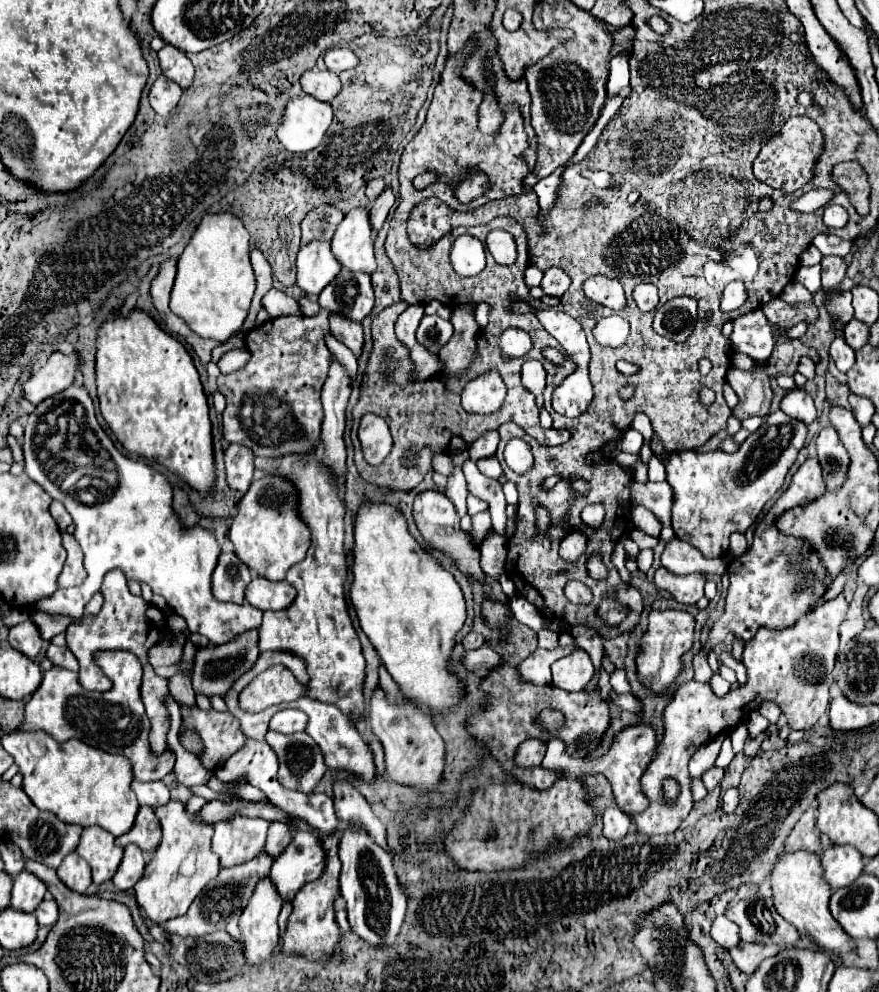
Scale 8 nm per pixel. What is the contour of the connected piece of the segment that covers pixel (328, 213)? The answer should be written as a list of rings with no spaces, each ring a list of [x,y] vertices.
[[[320,205],[312,209],[302,221],[302,245],[310,241],[332,241],[338,223],[344,219],[342,211],[334,205]]]

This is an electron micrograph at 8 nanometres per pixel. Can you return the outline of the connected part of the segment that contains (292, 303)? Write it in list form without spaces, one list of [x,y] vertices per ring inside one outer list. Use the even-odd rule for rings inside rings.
[[[270,289],[268,295],[264,295],[262,305],[270,313],[270,317],[282,317],[282,315],[298,315],[298,303],[292,297],[286,297],[280,289]]]

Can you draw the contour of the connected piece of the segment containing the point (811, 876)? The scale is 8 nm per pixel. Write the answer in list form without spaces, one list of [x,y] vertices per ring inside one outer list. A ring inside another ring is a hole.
[[[796,851],[792,855],[782,855],[772,869],[772,889],[774,889],[774,907],[776,911],[792,923],[800,935],[812,939],[820,949],[832,951],[836,955],[856,953],[854,939],[840,929],[840,925],[830,915],[828,899],[832,895],[828,883],[822,879],[820,857],[810,851]]]

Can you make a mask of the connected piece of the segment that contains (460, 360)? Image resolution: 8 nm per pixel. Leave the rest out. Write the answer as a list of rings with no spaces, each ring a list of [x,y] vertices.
[[[469,303],[456,307],[451,316],[451,323],[454,325],[454,335],[448,345],[440,351],[442,371],[448,375],[458,375],[466,371],[466,365],[478,355],[476,353],[476,333],[478,323],[474,318],[476,303]]]

